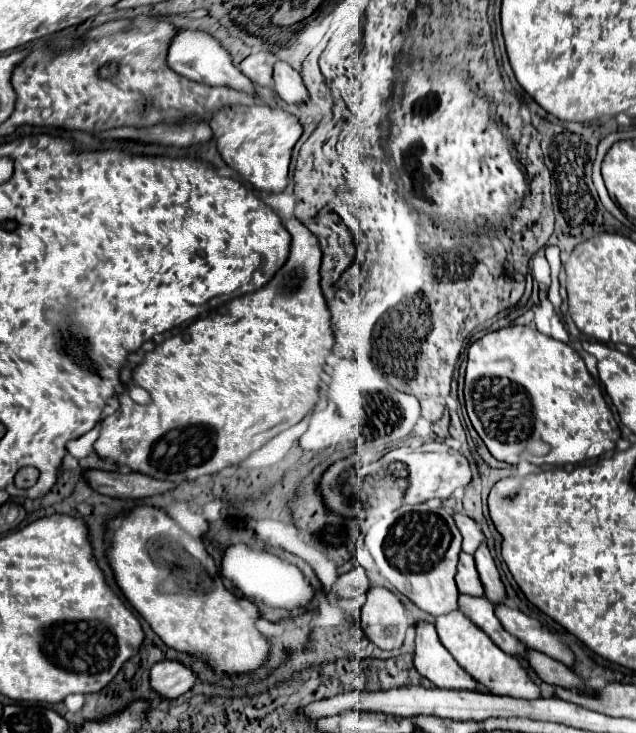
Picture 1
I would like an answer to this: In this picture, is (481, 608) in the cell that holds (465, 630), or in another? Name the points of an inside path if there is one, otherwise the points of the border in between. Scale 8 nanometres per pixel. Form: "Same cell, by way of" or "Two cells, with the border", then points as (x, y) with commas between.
Two cells, with the border (457, 610), (472, 621), (476, 627), (479, 627), (486, 633), (502, 651), (514, 656)

